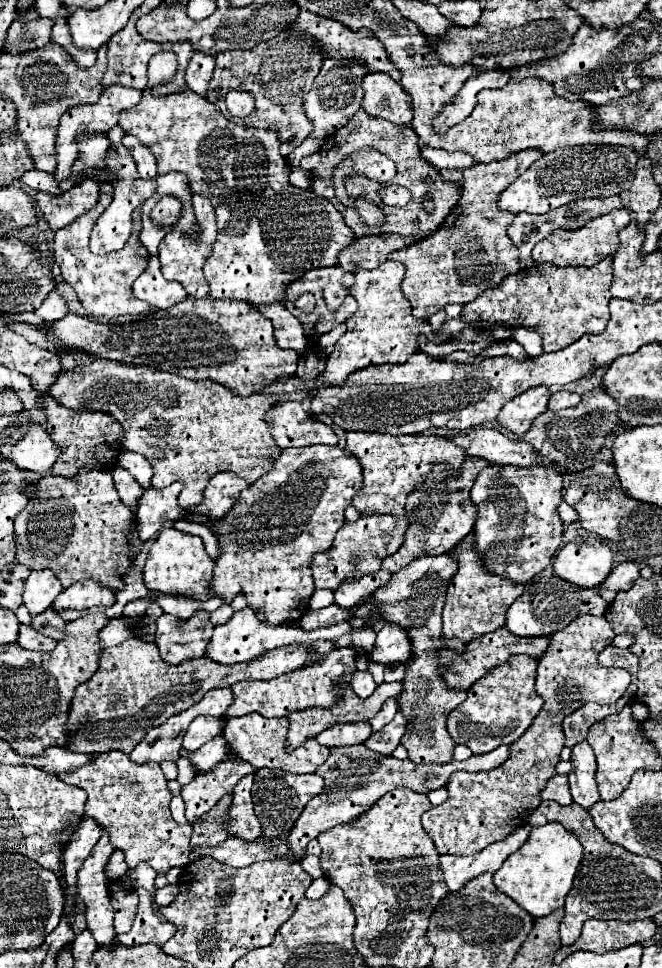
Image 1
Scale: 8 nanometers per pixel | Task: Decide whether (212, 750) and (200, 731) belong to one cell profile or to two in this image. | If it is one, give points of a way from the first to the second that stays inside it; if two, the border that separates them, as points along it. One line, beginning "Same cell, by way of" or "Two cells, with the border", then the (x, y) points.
Two cells, with the border (182, 748), (196, 751), (200, 746), (207, 743), (208, 740), (214, 739), (217, 735), (222, 735)

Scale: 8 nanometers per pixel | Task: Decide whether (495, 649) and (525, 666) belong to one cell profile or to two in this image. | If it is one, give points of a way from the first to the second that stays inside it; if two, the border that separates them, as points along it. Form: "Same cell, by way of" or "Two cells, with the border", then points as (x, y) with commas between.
Two cells, with the border (474, 683), (479, 679), (486, 678), (495, 667), (498, 667), (501, 663), (506, 663), (507, 659), (515, 655), (528, 655), (538, 660)

